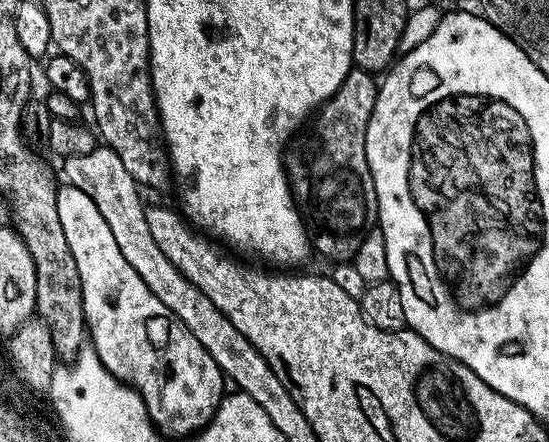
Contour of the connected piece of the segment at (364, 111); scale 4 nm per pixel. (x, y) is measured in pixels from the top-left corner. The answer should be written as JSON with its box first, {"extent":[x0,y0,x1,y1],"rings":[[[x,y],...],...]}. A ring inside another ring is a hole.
{"extent":[284,67,379,263],"rings":[[[356,67],[350,69],[336,94],[320,106],[314,119],[308,122],[304,132],[291,140],[284,154],[289,188],[311,230],[314,250],[330,257],[333,263],[352,258],[359,243],[377,222],[377,196],[367,163],[366,139],[378,88],[379,81],[374,74]],[[341,153],[345,153],[345,157],[357,157],[361,175],[351,165],[341,165]]]}

